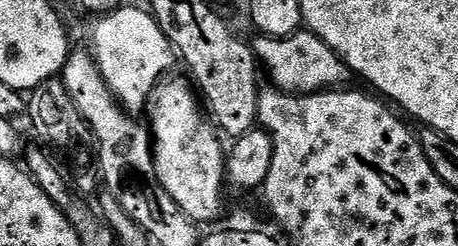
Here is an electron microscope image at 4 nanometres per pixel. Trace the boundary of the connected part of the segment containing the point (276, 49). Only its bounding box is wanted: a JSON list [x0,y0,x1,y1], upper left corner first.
[254,28,346,94]

